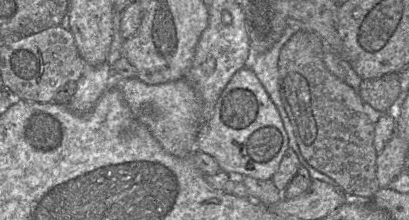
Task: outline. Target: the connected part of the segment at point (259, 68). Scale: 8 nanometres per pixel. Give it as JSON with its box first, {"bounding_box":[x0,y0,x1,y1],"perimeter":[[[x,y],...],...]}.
{"bounding_box":[250,24,335,184],"perimeter":[[[288,24],[280,39],[266,52],[261,54],[253,54],[250,62],[251,70],[254,72],[258,80],[263,85],[264,89],[268,93],[269,97],[275,104],[279,115],[281,117],[283,126],[288,135],[288,147],[290,147],[297,155],[299,164],[306,168],[313,180],[321,180],[329,184],[335,184],[335,182],[326,174],[319,172],[311,165],[307,163],[302,156],[299,146],[296,142],[294,131],[290,119],[283,106],[278,84],[278,59],[280,50],[287,42],[293,32],[296,32],[298,28],[289,28]]]}

